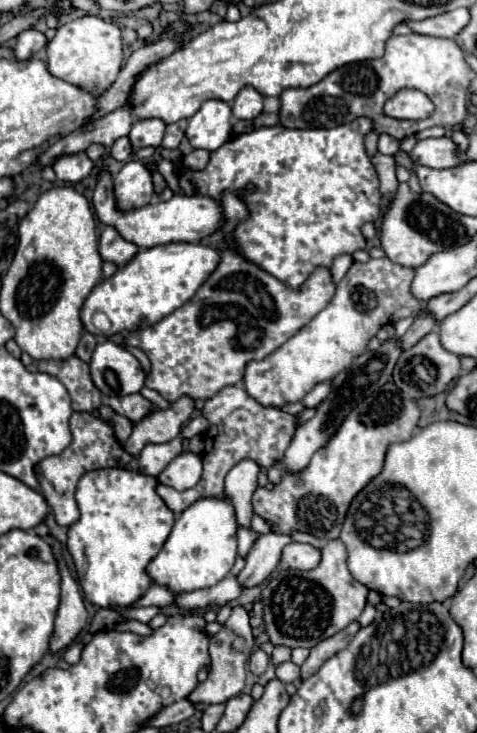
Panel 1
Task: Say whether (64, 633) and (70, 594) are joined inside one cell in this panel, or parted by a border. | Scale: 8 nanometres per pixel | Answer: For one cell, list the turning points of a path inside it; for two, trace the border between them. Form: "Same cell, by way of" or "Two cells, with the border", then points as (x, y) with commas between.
Same cell, by way of (70, 614)

